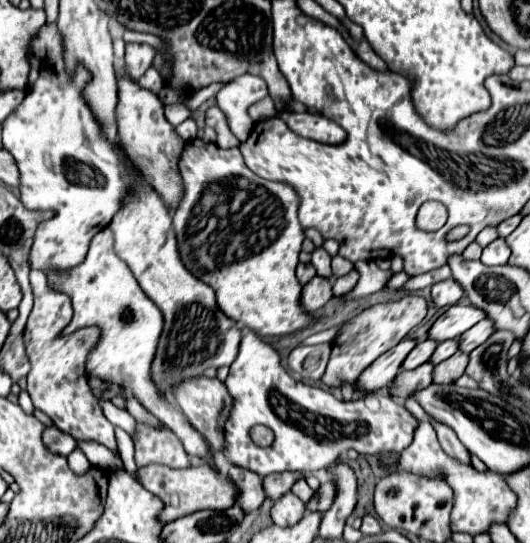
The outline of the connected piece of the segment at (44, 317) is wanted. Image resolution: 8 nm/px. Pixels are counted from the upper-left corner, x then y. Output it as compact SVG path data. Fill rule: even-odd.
M30 271L30 285L34 293L34 309L24 329L24 345L32 365L28 373L28 393L34 407L42 409L58 429L74 435L78 441L96 441L108 449L116 449L114 425L104 417L98 399L92 395L88 373L84 369L88 353L98 341L100 331L90 327L78 331L78 335L62 335L64 327L70 323L70 297L52 291L42 271Z

